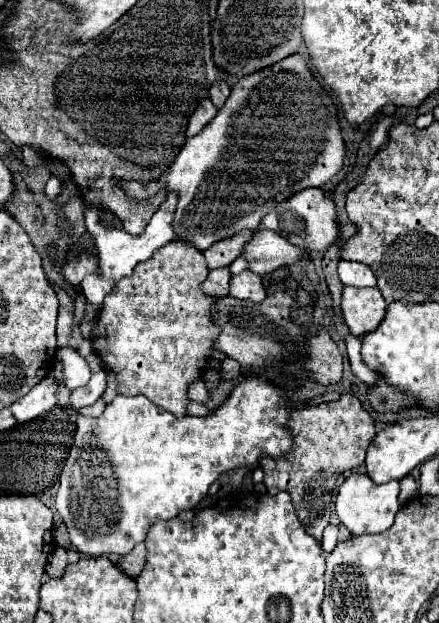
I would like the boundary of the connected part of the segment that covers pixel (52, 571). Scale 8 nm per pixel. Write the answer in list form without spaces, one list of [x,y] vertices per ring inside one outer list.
[[[55,547],[55,551],[49,555],[47,559],[47,565],[45,565],[45,571],[51,575],[51,577],[59,577],[63,575],[63,569],[67,567],[67,553],[63,547]]]

